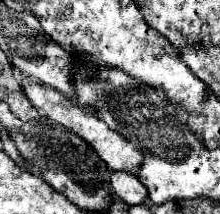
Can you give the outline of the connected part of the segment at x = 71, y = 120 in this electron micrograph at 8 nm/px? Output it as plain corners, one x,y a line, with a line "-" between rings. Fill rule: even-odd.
24,78
24,92
26,92
28,100
36,106
38,112
44,112
48,118
52,118
54,122
62,124
64,128
70,128
74,134
78,134
82,140
86,140
86,142
94,148
94,152
106,162
108,170
112,170
112,172
122,170
122,172
130,172
130,174
136,176
136,172
138,172
140,166
142,166
144,152
138,150
136,146
132,146
122,134
110,130
104,120
100,120
100,118
94,116
94,114
84,112
80,106
76,106
70,98
62,96
58,90
46,88
46,86
42,86
42,84
34,84
34,82
30,82
28,78

